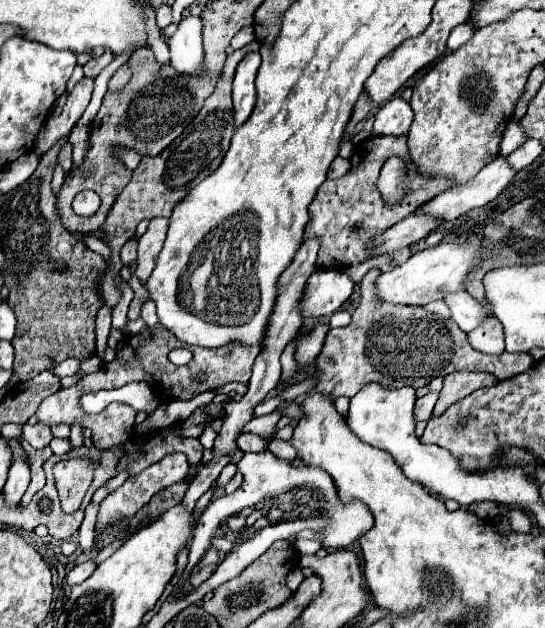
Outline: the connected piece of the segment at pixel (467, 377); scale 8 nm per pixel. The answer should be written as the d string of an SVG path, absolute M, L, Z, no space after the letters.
M451 372L443 380L443 388L439 392L439 400L433 408L433 416L441 416L453 402L469 396L471 392L497 384L495 376L487 372Z

